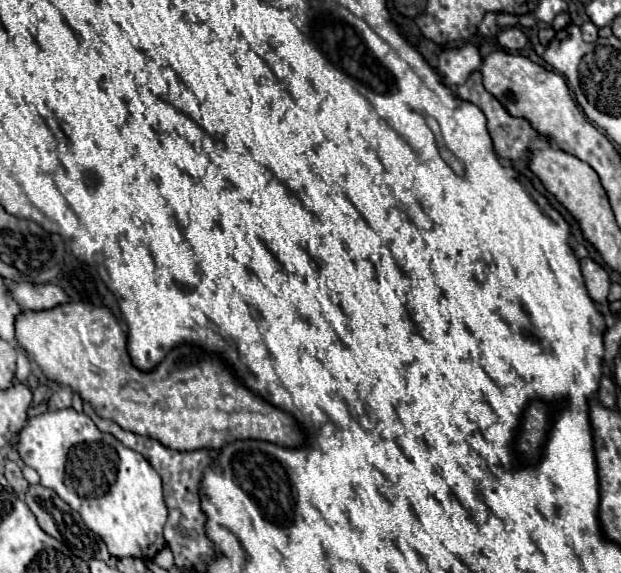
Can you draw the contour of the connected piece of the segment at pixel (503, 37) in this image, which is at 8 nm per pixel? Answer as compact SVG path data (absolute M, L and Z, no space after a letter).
M507 27L507 29L499 31L497 43L509 53L517 53L527 45L527 35L519 27Z

